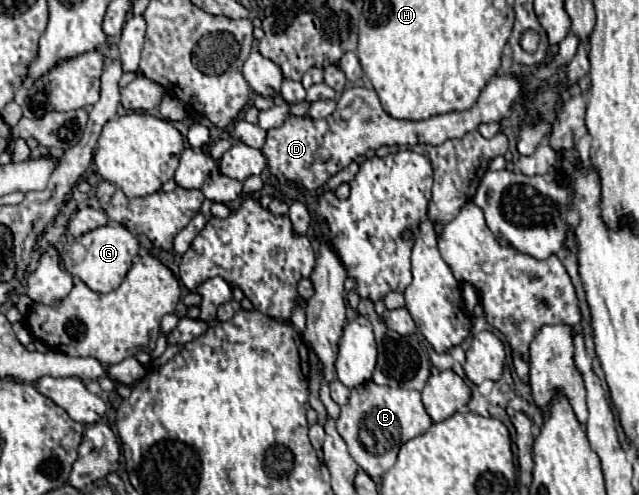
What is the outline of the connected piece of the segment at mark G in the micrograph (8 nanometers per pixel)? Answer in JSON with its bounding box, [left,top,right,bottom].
[62,224,138,292]

